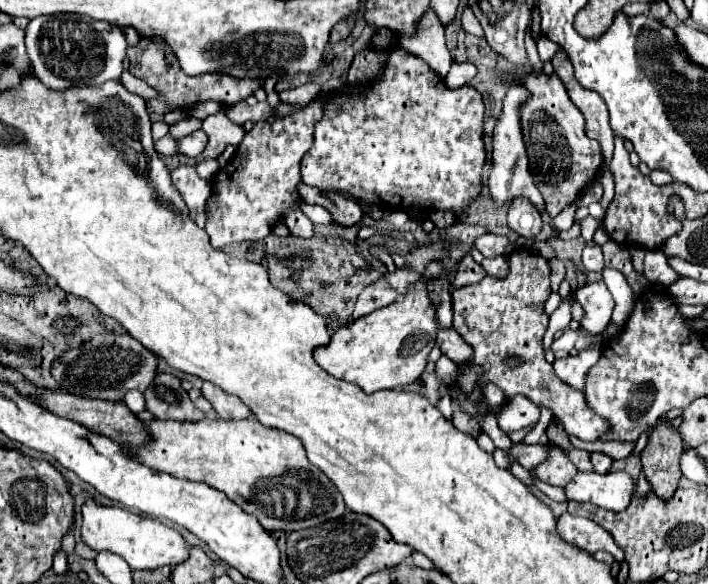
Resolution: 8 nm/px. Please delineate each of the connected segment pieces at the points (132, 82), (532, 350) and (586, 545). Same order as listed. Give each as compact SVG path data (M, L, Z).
M123 71L123 75L121 75L119 81L121 81L121 85L123 85L127 91L131 91L131 93L143 97L143 99L149 99L149 95L153 95L153 91L151 91L149 87L145 87L145 83L141 83L141 79L133 77L129 71Z
M515 249L509 255L509 275L505 279L493 279L487 275L483 281L451 293L453 327L473 347L471 365L459 367L453 387L457 387L483 413L493 413L483 397L481 385L487 381L495 383L505 393L507 401L515 395L525 395L537 407L551 409L553 417L563 423L569 435L593 443L609 431L609 423L591 411L583 391L573 389L567 383L563 385L553 371L553 365L545 361L543 333L547 329L549 315L543 311L543 305L551 293L549 275L551 267L547 259L535 255L533 249Z
M563 513L557 519L557 533L563 541L567 541L587 553L595 553L595 551L603 549L603 551L611 553L617 561L623 561L623 551L613 543L613 537L591 519L573 517L569 513Z

